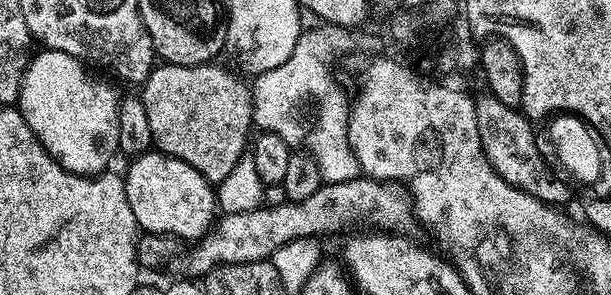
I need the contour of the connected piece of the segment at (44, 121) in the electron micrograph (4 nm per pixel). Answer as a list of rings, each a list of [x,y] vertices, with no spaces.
[[[64,52],[40,53],[32,55],[17,101],[29,130],[65,170],[78,176],[97,176],[108,171],[107,163],[119,152],[117,95],[109,85],[94,80],[83,61]]]

